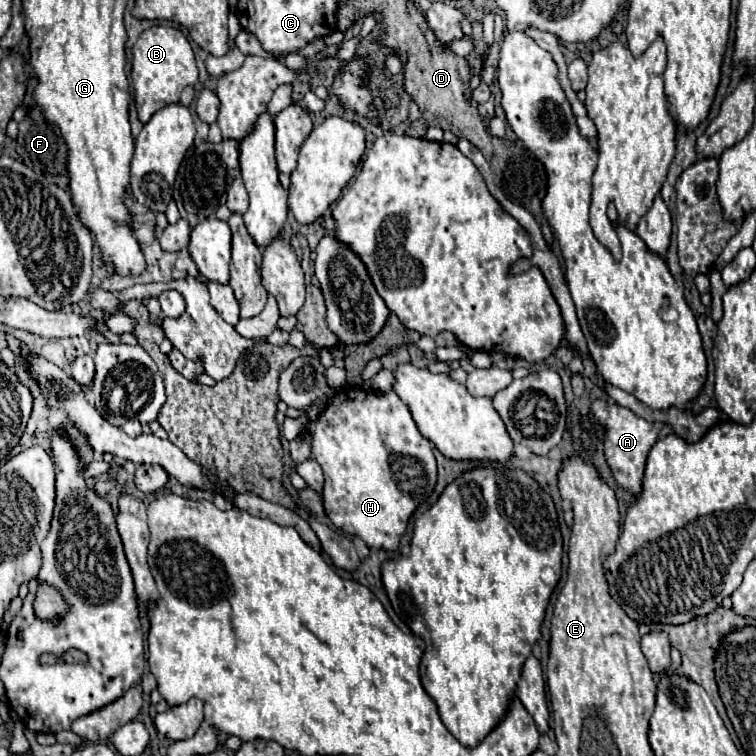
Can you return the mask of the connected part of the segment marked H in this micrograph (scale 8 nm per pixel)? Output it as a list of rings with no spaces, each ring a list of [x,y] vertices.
[[[346,387],[334,395],[320,419],[310,421],[304,431],[312,435],[312,459],[320,463],[326,483],[324,483],[324,507],[330,521],[362,539],[372,549],[396,551],[400,537],[406,533],[408,519],[416,507],[430,497],[436,485],[436,459],[432,443],[420,435],[408,405],[394,393],[370,393],[356,387]]]

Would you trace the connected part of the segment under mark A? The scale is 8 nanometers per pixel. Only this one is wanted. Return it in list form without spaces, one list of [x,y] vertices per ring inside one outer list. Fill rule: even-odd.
[[[596,399],[590,405],[592,415],[596,417],[596,421],[600,425],[604,425],[606,433],[604,433],[604,457],[612,469],[612,475],[616,479],[616,483],[628,491],[630,495],[638,497],[642,491],[642,475],[644,475],[644,465],[646,465],[646,457],[650,447],[656,443],[656,439],[660,437],[660,431],[666,427],[664,423],[652,423],[646,421],[638,415],[634,415],[630,409],[618,405],[618,403],[608,403],[602,399]]]

